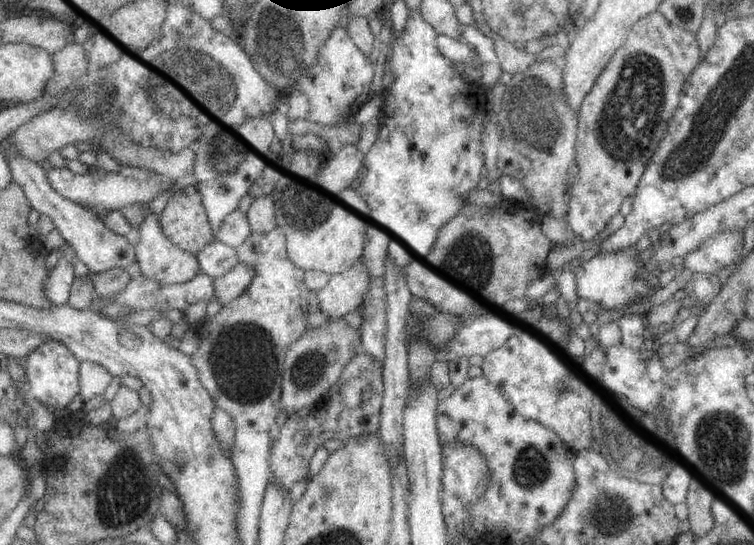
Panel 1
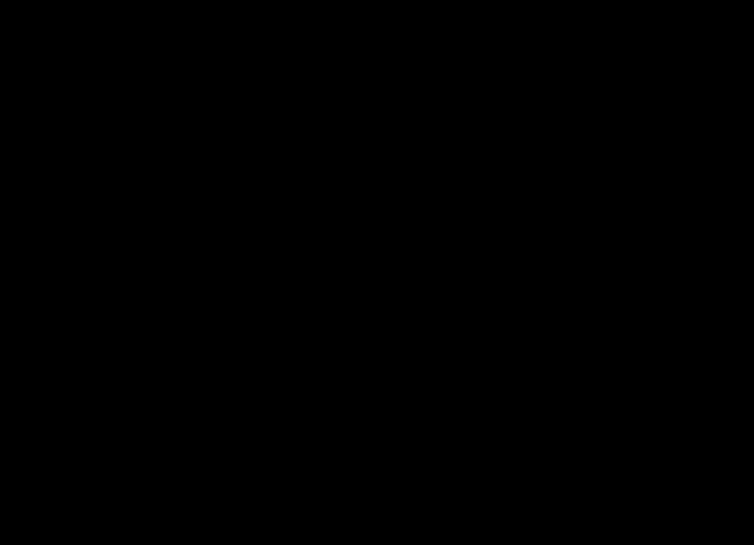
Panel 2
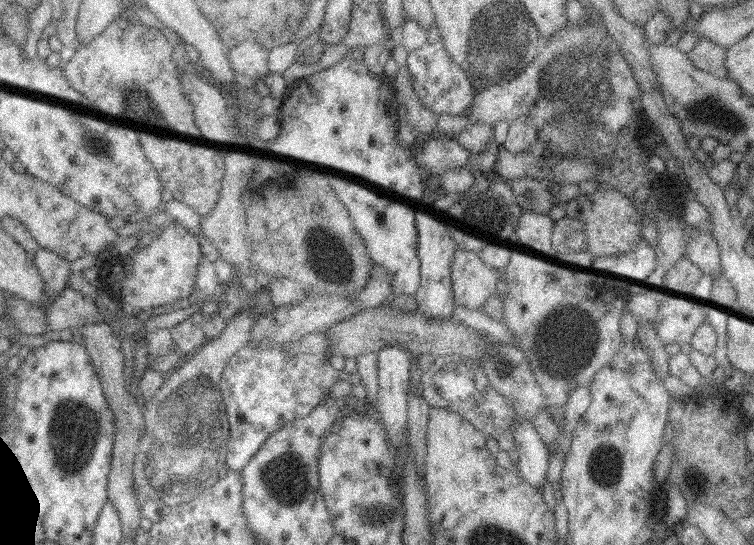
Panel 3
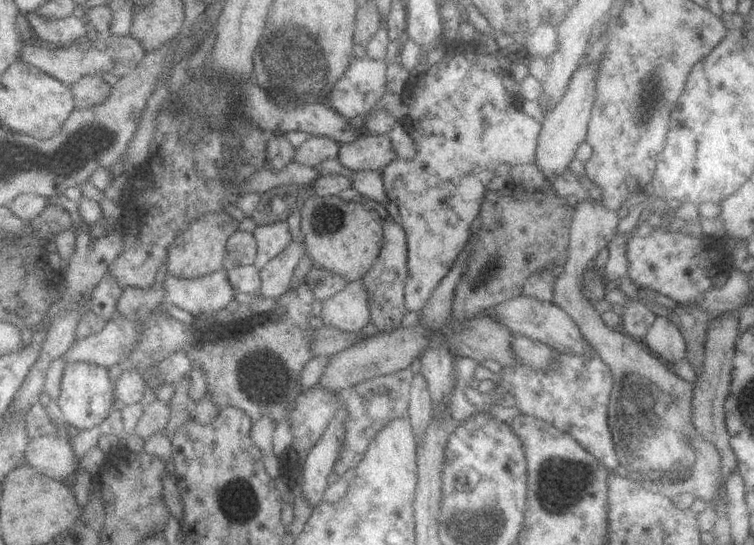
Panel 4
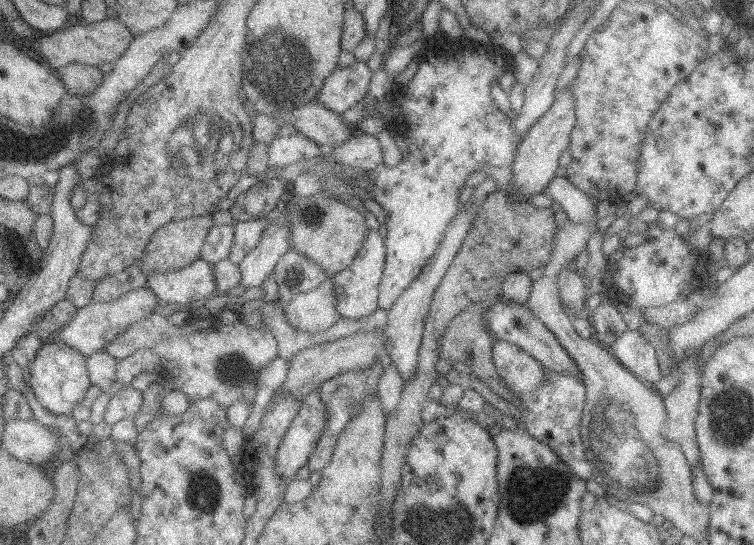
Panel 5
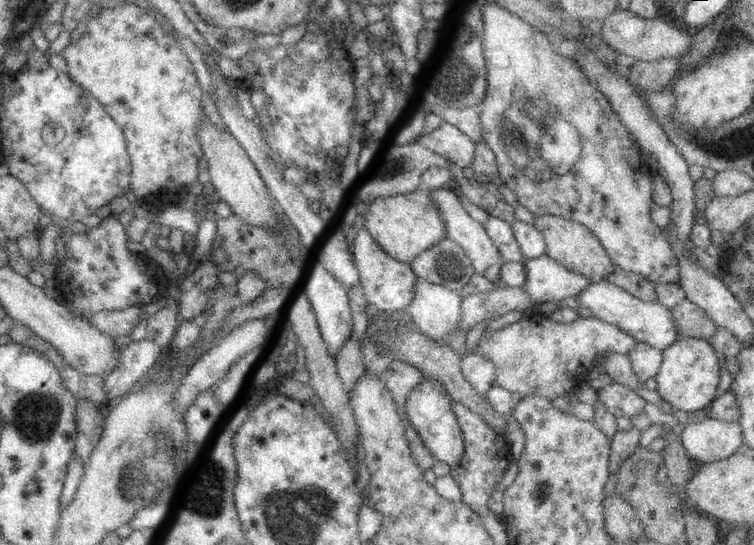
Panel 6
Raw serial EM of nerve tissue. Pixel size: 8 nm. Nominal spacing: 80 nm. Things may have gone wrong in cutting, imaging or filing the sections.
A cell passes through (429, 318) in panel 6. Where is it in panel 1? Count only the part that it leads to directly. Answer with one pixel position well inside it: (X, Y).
(343, 293)

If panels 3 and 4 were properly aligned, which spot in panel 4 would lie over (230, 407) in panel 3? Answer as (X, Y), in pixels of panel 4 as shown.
(604, 401)

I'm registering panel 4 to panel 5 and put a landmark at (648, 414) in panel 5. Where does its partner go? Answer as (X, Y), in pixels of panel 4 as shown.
(677, 402)

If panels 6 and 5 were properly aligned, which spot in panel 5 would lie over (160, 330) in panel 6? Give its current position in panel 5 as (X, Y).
(606, 323)

